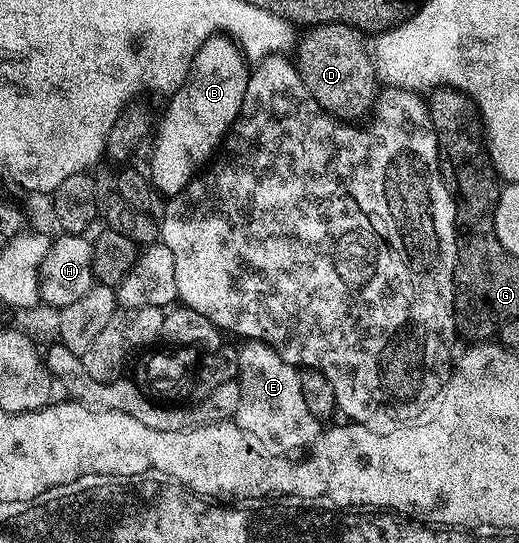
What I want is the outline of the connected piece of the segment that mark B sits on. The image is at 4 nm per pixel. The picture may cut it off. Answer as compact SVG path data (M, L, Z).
M215 35L203 45L194 57L189 77L169 98L166 115L156 127L158 139L154 143L148 176L159 193L178 193L219 152L244 103L250 72L242 50L228 37Z

